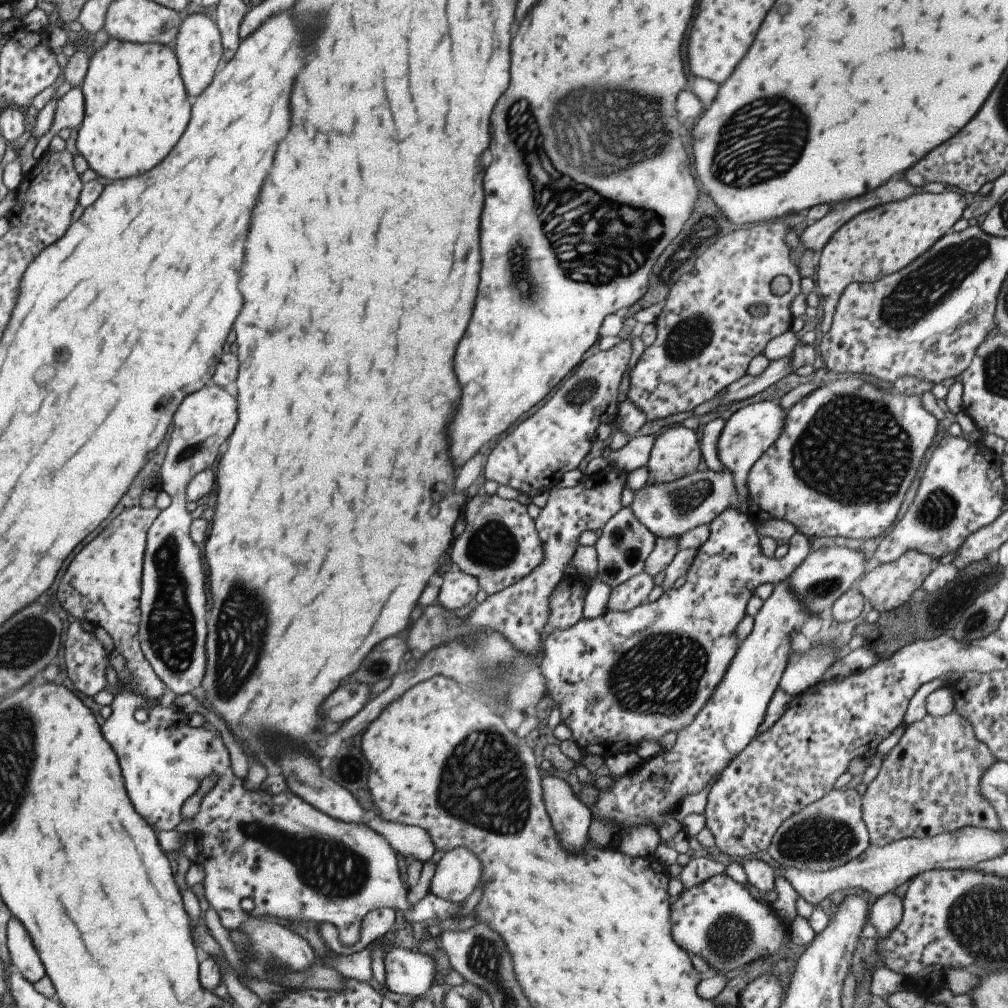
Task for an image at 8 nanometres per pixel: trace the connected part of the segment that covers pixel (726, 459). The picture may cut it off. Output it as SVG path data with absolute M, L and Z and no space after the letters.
M760 401L747 404L738 410L735 410L719 433L716 449L719 462L723 467L732 472L734 485L738 490L739 512L745 514L748 505L748 492L746 491L746 476L754 460L769 448L769 445L778 438L779 431L784 419L783 411L774 401Z

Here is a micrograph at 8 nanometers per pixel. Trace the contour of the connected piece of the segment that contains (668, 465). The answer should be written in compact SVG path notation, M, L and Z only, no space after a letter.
M681 425L665 427L657 435L647 464L646 483L659 486L697 471L702 456L697 436Z

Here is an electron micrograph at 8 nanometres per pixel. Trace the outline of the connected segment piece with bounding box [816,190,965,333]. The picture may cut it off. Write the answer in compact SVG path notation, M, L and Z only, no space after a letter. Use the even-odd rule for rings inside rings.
M943 190L939 194L910 194L856 214L842 224L828 240L817 258L817 294L823 298L819 332L826 333L836 302L849 283L870 283L883 275L897 272L926 251L960 219L965 200L958 193ZM877 260L877 264L869 264Z

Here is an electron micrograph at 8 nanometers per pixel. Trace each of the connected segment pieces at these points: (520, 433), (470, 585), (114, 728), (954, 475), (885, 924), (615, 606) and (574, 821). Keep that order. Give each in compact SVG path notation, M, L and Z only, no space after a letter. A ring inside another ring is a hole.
M631 339L606 351L594 353L579 362L574 374L533 414L505 434L485 456L484 477L532 497L553 489L567 470L579 466L596 440L595 428L612 422L618 414L617 386L631 354Z
M453 568L451 572L445 572L435 603L446 611L457 610L469 604L478 590L474 576Z
M123 685L122 689L119 689L111 698L110 711L111 714L104 720L103 726L101 726L101 734L103 738L111 744L113 752L117 754L119 758L119 766L121 766L121 776L123 776L123 782L125 782L125 790L127 790L127 798L131 800L135 812L153 828L154 832L170 831L174 829L180 820L185 820L181 805L189 796L191 796L197 790L199 783L203 778L208 776L215 776L215 784L209 789L200 799L199 809L197 815L191 821L192 832L201 841L200 853L198 854L197 862L203 865L205 871L205 878L202 882L204 888L204 898L208 902L208 906L211 907L219 917L221 926L228 932L237 929L243 921L248 918L261 919L273 919L277 921L294 921L295 923L306 923L313 921L314 923L328 922L331 923L336 931L337 940L340 942L341 947L343 945L352 945L359 938L360 924L362 918L374 908L387 907L392 908L398 914L399 922L407 922L409 925L413 922L433 922L435 924L449 925L450 920L453 920L452 915L457 910L455 903L449 903L446 900L438 899L431 893L427 893L417 904L410 905L407 889L403 888L401 880L399 879L399 872L397 871L397 858L396 852L392 850L389 843L382 837L376 834L374 830L371 830L368 826L344 823L343 821L325 816L321 812L313 812L313 808L303 802L301 798L297 798L295 794L283 790L279 794L267 794L267 792L245 792L243 784L239 778L235 778L231 774L231 768L229 768L229 756L227 756L227 750L223 746L221 736L217 734L217 731L213 728L212 731L205 730L204 727L189 727L187 725L187 715L184 715L175 705L169 705L167 707L161 707L155 705L148 710L147 720L143 723L137 723L134 718L135 710L140 707L143 702L141 701L140 694L134 693L133 685ZM249 898L254 902L253 908L249 912L243 911L239 907L239 902Z
M951 435L944 436L935 448L933 448L933 452L931 452L930 459L928 460L926 467L924 469L924 473L920 479L919 485L917 486L917 490L915 492L915 496L908 506L906 512L901 516L901 519L895 523L889 533L886 536L881 538L878 546L875 548L873 552L872 565L873 564L881 564L881 563L890 563L891 561L897 560L904 552L908 550L914 550L927 556L930 556L933 561L938 560L941 556L945 556L945 554L949 554L949 552L953 552L958 546L961 546L961 543L976 530L979 530L982 526L988 525L990 522L993 522L1001 513L1000 509L1004 504L1004 497L1006 496L1006 484L1001 476L1002 472L1000 470L1000 457L997 453L993 453L991 450L987 449L983 442L979 443L970 443L961 437L954 437Z
M889 891L876 898L868 910L868 921L876 928L875 942L886 937L896 924L899 924L902 913L902 898L894 891Z
M637 573L625 582L610 588L605 609L623 612L645 603L653 586L653 580L648 574Z
M545 775L540 780L540 787L542 801L555 832L559 834L563 846L575 852L589 839L587 828L591 819L590 809L577 799L571 787L561 777Z

